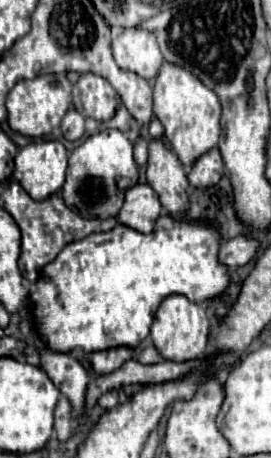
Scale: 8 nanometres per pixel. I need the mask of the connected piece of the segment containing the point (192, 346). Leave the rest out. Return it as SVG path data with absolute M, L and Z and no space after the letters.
M170 295L160 303L160 307L154 315L154 325L152 325L152 333L150 333L158 353L168 361L178 361L178 363L202 357L206 351L208 335L210 335L208 313L198 303L188 301L184 295Z

